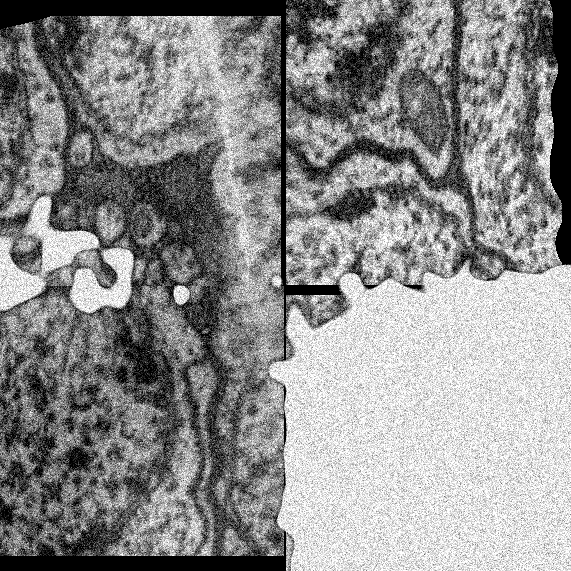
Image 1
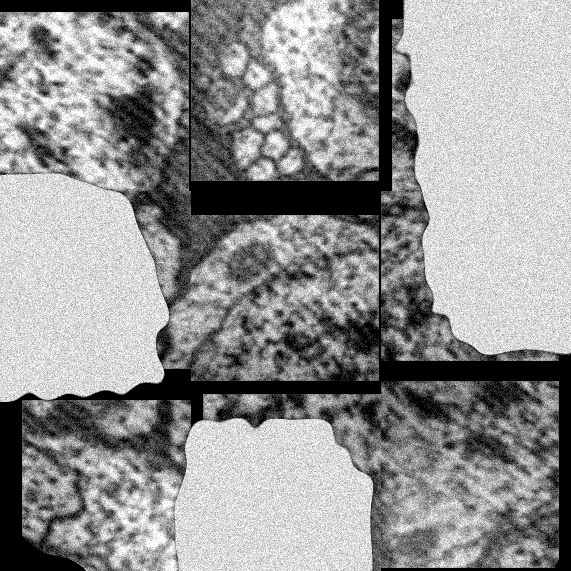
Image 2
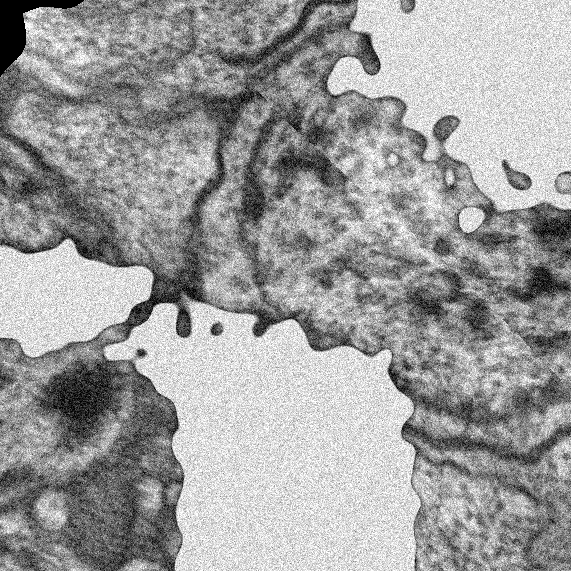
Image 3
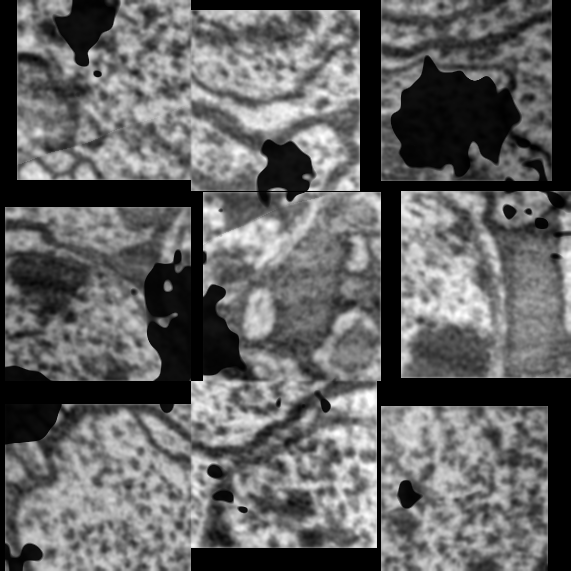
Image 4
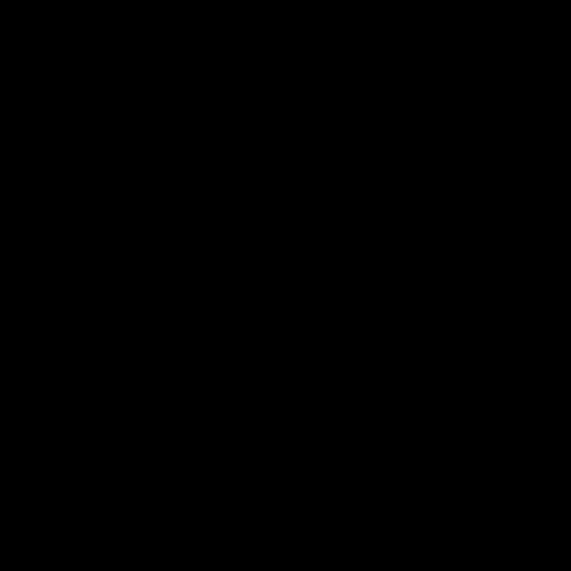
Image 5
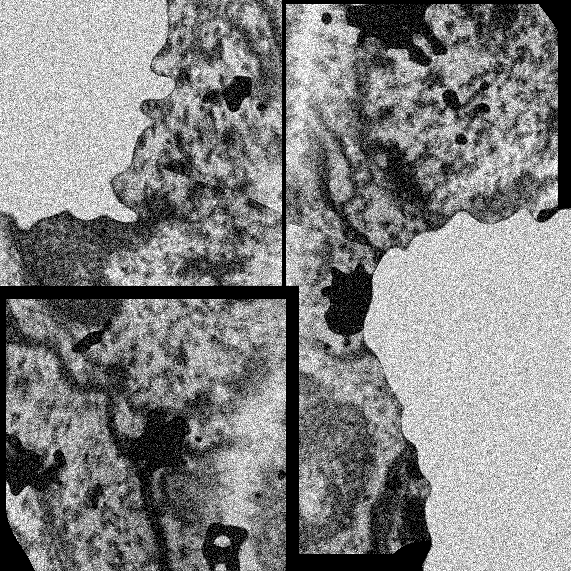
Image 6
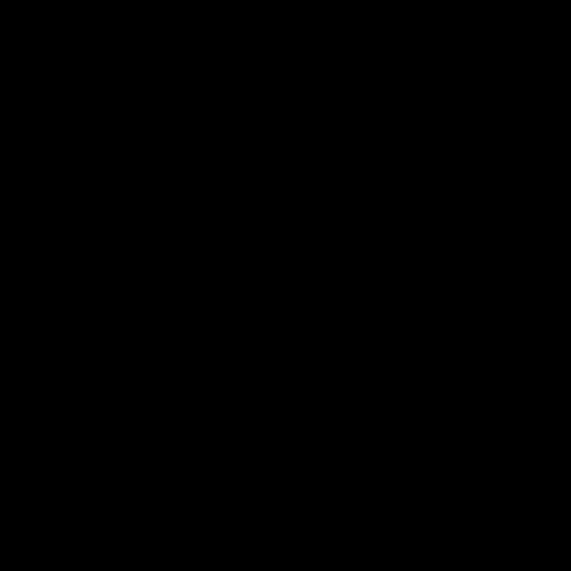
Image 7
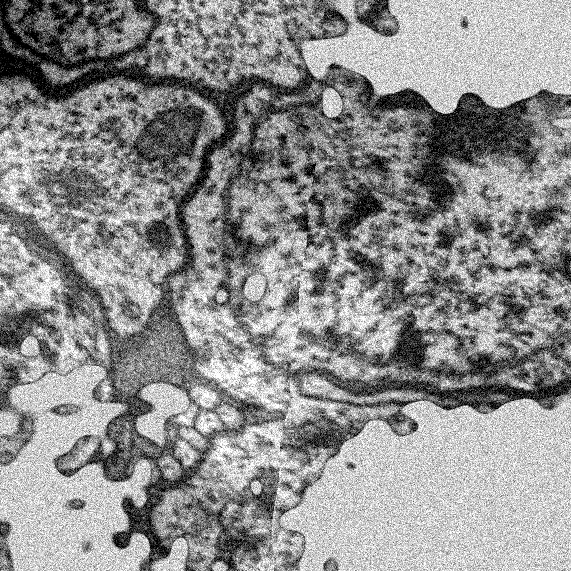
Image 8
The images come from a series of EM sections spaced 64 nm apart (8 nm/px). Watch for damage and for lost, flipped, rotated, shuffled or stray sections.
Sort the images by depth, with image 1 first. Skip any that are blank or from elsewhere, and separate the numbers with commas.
1, 6, 8, 2, 3, 4

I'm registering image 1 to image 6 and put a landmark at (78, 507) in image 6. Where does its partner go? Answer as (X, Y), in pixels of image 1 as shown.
(508, 114)

